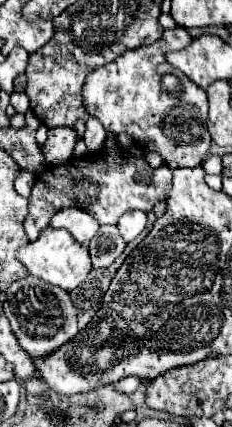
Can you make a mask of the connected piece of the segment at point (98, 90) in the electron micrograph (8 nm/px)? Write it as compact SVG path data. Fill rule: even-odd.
M181 26L163 30L157 42L127 50L113 62L89 72L81 90L85 110L97 118L109 134L117 136L127 132L135 144L157 152L171 170L201 166L211 146L205 90L193 86L185 74L165 62L169 50L181 50L189 46L191 40L189 32ZM167 74L175 74L181 80L179 86L163 86L163 76Z

